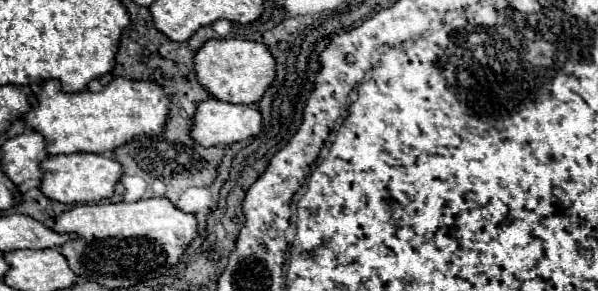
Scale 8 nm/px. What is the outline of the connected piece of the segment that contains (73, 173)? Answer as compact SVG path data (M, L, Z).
M72 153L72 155L54 155L40 163L42 169L42 193L60 203L92 203L108 199L114 193L114 185L122 175L122 167L108 155L96 153Z

